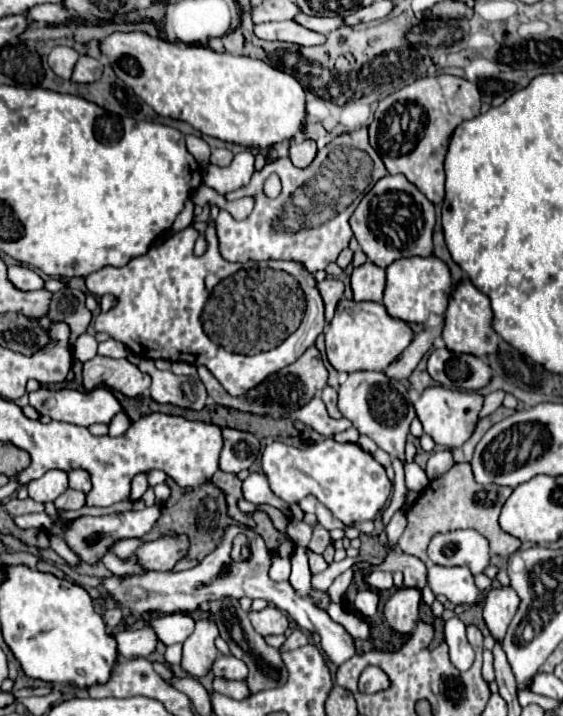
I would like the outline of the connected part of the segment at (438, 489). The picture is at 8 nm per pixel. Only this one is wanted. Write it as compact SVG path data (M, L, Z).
M454 463L454 467L448 473L434 479L422 491L420 499L410 509L406 509L408 525L406 525L406 531L402 533L402 537L398 541L400 549L410 553L410 555L416 555L418 559L422 559L426 563L428 561L426 549L428 549L430 539L436 533L448 533L454 529L474 529L488 539L490 551L494 555L510 557L522 545L520 539L504 533L498 527L498 515L500 515L502 503L508 499L510 491L512 491L510 487L494 487L494 485L482 487L474 481L474 475L472 475L468 463Z

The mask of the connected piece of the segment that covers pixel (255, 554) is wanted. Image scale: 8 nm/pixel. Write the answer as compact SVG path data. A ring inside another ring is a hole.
M238 525L238 527L226 527L224 535L218 543L218 547L206 555L196 567L192 569L184 569L184 571L166 571L166 573L158 573L158 571L146 571L142 575L110 575L102 579L102 587L106 589L108 599L116 601L120 607L128 609L130 613L146 613L146 611L156 611L156 613L194 613L202 603L206 601L216 601L222 597L230 597L230 599L242 599L242 597L250 597L250 599L266 599L270 603L274 603L278 609L286 611L296 623L298 627L318 633L322 637L320 647L322 651L328 655L328 659L340 667L344 661L348 661L356 649L354 649L354 639L352 635L338 623L334 623L330 619L330 615L326 611L322 611L314 601L304 599L300 595L296 595L294 587L288 581L272 581L268 577L268 569L270 569L270 561L272 561L272 553L266 549L264 539L254 533L252 529ZM244 533L248 535L248 545L250 545L250 559L236 563L230 557L230 549L232 549L232 539L234 535Z

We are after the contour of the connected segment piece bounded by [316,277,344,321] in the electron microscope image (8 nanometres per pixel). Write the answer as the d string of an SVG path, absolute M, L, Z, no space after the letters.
M326 277L316 287L318 287L318 291L320 291L322 299L324 299L324 305L326 305L326 321L330 321L334 317L334 309L338 305L338 301L340 301L340 297L344 293L344 283L340 279L336 279L336 277Z

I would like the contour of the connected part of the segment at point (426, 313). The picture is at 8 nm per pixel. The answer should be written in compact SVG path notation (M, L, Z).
M402 257L386 267L384 305L388 313L406 323L426 323L430 315L444 315L452 291L450 271L438 257Z

